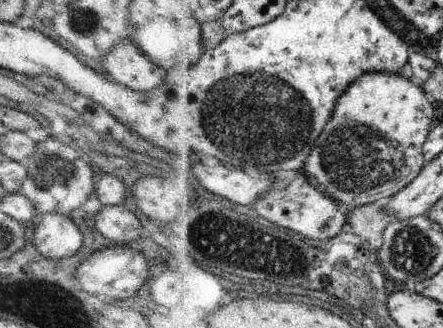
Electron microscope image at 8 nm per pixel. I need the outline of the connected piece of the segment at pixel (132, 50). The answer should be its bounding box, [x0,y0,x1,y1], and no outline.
[104,38,168,92]

